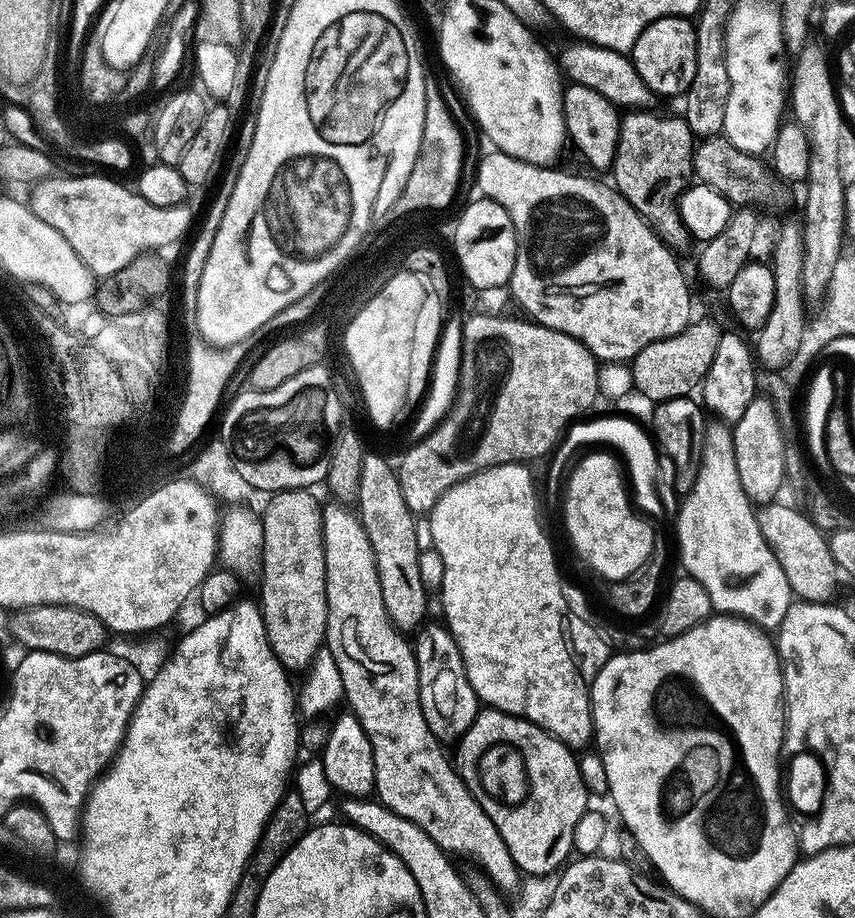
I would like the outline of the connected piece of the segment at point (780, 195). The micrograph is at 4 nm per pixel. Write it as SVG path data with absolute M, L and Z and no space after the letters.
M721 134L703 137L695 145L692 170L699 183L710 186L710 190L718 190L718 194L722 194L722 198L726 198L734 206L747 206L753 210L776 208L787 198L788 192L784 189L787 187L785 181L762 161L760 156L751 156L749 152L738 150L738 146L731 144Z

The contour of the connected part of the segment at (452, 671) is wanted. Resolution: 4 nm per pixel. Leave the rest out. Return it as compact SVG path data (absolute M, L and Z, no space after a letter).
M425 623L415 633L414 651L420 679L422 714L426 714L426 726L430 726L430 730L442 742L459 741L460 737L466 734L466 730L470 730L482 705L476 699L474 686L470 686L466 678L466 666L462 662L462 654L451 632L443 623Z

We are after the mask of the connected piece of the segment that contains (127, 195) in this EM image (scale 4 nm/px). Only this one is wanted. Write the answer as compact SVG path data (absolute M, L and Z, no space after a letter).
M53 174L37 184L31 185L32 200L30 207L32 212L42 218L43 222L58 230L70 242L76 254L82 262L90 268L97 278L107 278L118 273L124 266L128 266L132 260L142 253L151 253L153 250L164 250L167 244L180 240L188 227L191 229L192 212L188 206L179 204L163 208L154 206L154 202L146 202L140 193L119 184L116 179L108 174L96 174L100 176L59 176Z

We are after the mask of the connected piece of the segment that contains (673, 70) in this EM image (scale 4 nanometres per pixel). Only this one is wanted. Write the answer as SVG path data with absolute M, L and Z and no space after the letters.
M667 16L650 22L650 26L638 34L638 42L634 42L630 59L642 82L646 82L657 97L683 97L690 82L694 82L694 66L698 62L695 23L686 16Z

